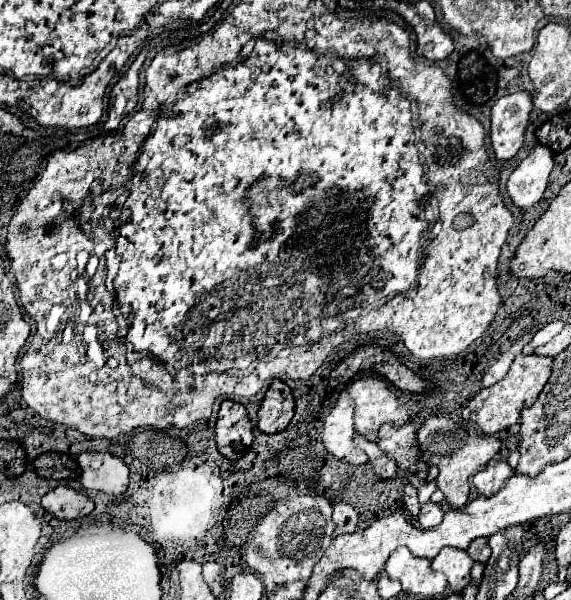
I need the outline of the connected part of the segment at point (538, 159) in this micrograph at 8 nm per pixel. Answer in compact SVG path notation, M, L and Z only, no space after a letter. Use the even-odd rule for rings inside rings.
M536 145L528 157L522 159L506 183L506 193L516 207L532 207L542 199L552 165L554 153L546 145Z

